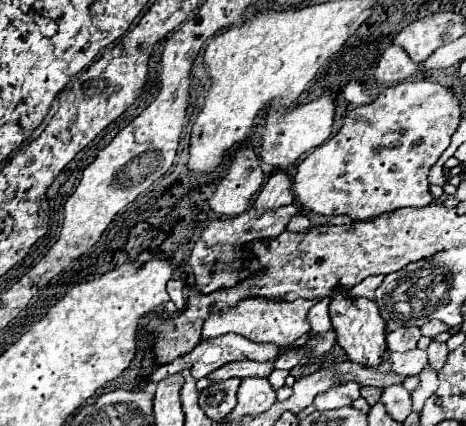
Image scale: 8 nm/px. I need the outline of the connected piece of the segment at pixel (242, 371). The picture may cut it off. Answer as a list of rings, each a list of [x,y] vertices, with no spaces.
[[[232,361],[226,363],[222,367],[218,367],[216,371],[212,371],[208,375],[208,379],[212,383],[220,383],[226,381],[230,377],[268,377],[270,371],[274,369],[274,363],[256,363],[256,361]]]

